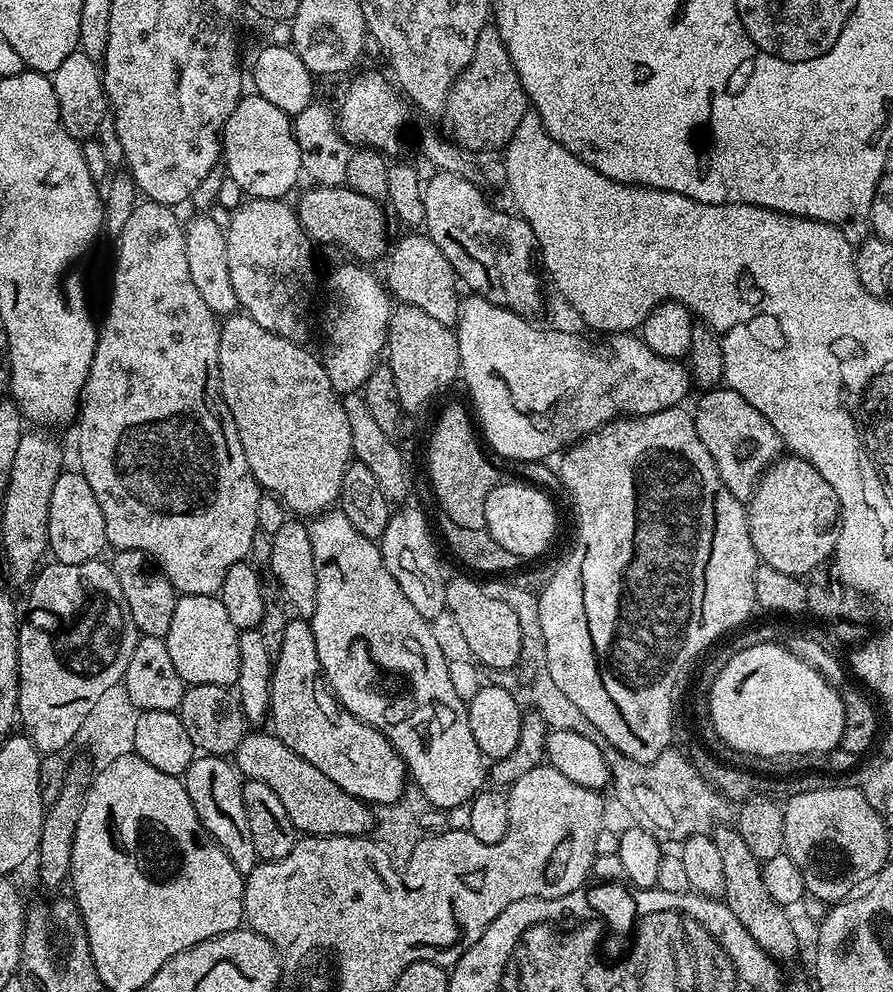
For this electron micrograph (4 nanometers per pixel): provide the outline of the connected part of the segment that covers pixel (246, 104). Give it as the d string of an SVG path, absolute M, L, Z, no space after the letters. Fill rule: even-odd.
M255 94L245 95L234 106L230 118L224 123L222 133L222 164L227 175L238 182L245 197L258 200L278 200L287 197L287 192L296 184L296 179L301 179L300 155L298 142L292 133L292 120L278 106L266 102L266 98Z

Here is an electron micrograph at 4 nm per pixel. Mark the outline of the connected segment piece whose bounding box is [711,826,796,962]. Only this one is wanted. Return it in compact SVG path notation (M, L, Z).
M720 826L711 833L714 846L722 858L724 876L726 877L726 890L723 894L723 901L728 905L729 910L746 926L746 934L754 938L754 942L764 952L767 952L773 960L785 962L796 956L796 932L792 929L792 920L789 913L766 891L762 883L762 861L754 858L750 846L746 846L742 834L734 826Z

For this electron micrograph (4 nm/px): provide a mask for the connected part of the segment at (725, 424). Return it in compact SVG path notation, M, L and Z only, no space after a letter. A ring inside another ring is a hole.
M719 386L705 391L700 397L700 405L694 408L698 438L702 438L702 446L710 450L710 458L714 458L714 466L718 466L718 478L722 478L722 486L726 486L734 498L747 502L756 493L756 484L769 464L779 460L785 451L784 439L734 389Z

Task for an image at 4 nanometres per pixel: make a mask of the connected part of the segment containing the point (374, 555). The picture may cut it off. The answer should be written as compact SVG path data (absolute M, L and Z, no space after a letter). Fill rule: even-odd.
M329 510L311 517L308 533L310 534L310 546L314 546L314 570L318 578L318 606L310 618L310 623L314 630L314 646L318 646L318 662L324 672L324 679L328 681L328 687L332 690L332 695L340 701L346 711L357 716L363 724L377 728L392 743L394 750L398 750L398 754L404 760L404 766L411 783L420 790L433 809L436 807L436 810L443 810L467 805L472 797L485 787L486 757L478 750L478 742L474 742L474 734L470 734L467 703L462 698L458 698L458 694L454 691L454 685L450 683L448 660L443 656L438 643L434 642L431 623L424 620L422 614L418 614L418 610L414 610L414 606L410 606L406 594L402 594L402 586L398 586L394 574L390 574L390 570L386 570L386 562L380 553L379 543L365 534L360 534L342 511ZM384 672L388 675L388 685L385 688L383 682L380 681Z

